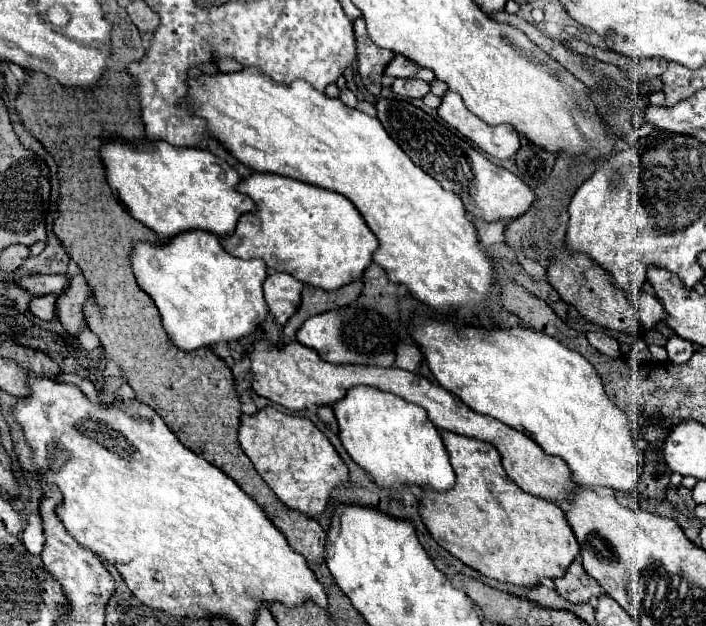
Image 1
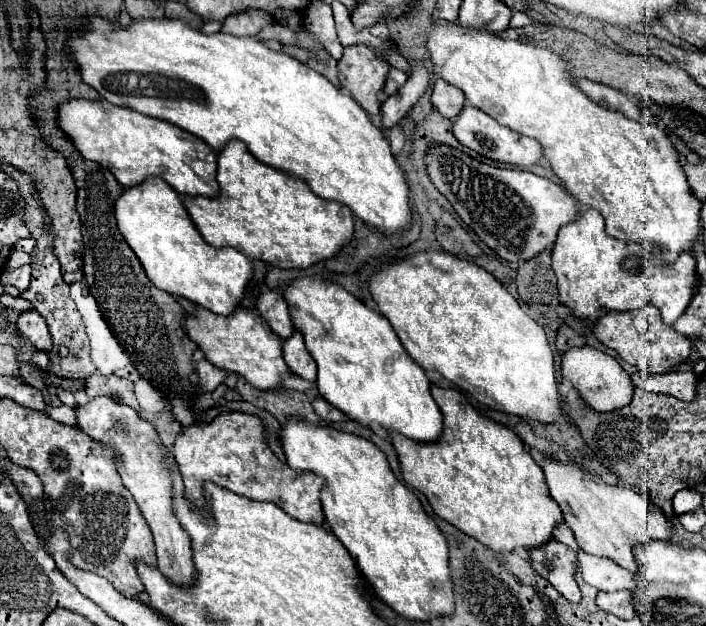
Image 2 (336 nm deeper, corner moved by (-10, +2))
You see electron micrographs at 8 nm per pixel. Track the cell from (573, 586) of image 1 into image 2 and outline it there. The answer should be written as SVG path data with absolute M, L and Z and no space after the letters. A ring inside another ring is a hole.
M553 540L547 546L539 546L529 550L531 566L537 574L547 578L567 600L579 602L581 592L575 582L577 572L577 552L569 546Z

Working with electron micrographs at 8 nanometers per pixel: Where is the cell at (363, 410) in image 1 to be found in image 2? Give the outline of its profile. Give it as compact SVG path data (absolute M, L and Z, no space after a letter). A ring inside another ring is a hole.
M299 278L287 286L283 296L287 298L295 328L303 332L307 350L319 366L317 388L329 404L365 428L379 422L383 430L395 430L421 444L433 444L439 440L443 432L443 416L431 396L431 382L425 370L407 354L395 330L381 314L367 308L345 288L333 282L323 282L321 278Z

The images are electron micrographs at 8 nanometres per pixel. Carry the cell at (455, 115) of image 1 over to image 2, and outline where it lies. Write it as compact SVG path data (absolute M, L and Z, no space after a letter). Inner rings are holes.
M465 106L461 110L461 114L453 120L453 134L463 146L467 146L467 148L491 158L491 160L505 162L505 164L515 164L515 166L521 166L521 168L537 164L543 156L541 146L539 146L537 140L531 140L527 136L521 136L521 134L501 126L497 120L493 120L489 114L485 114L483 110L479 110L475 106Z

